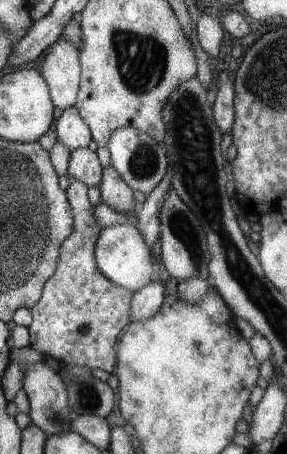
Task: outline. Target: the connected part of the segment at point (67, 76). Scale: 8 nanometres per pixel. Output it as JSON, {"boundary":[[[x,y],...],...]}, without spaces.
{"boundary":[[[59,36],[41,65],[53,105],[58,114],[76,102],[80,86],[80,51],[65,36]]]}

